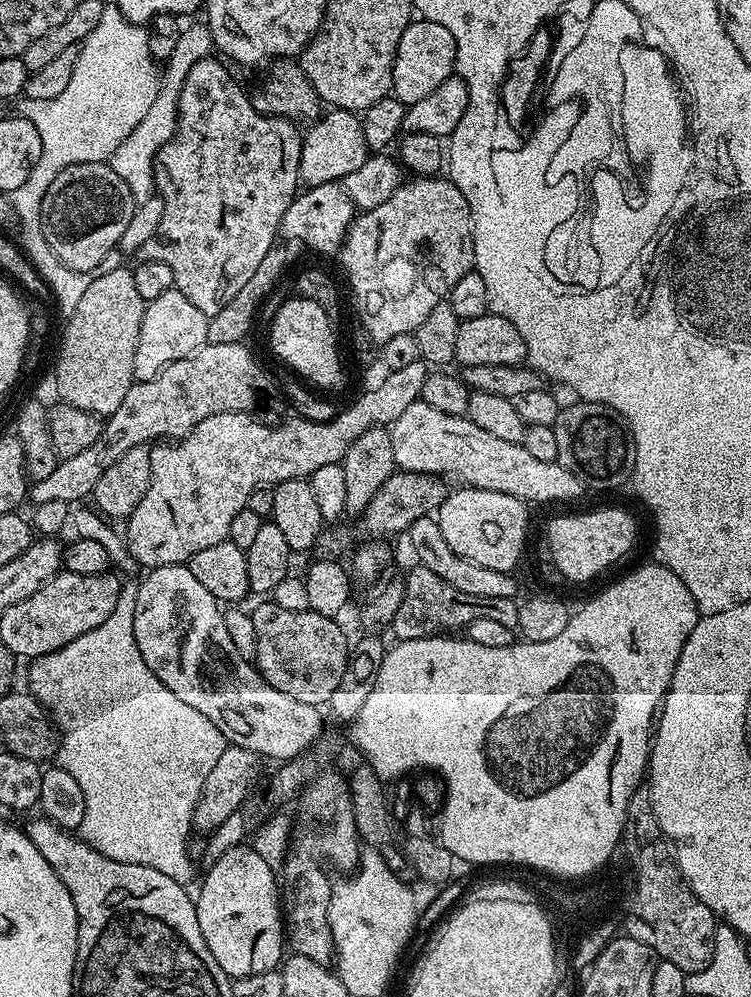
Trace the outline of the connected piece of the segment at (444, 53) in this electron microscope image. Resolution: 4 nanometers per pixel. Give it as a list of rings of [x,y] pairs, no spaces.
[[[423,18],[413,19],[406,26],[402,38],[398,42],[398,50],[392,67],[392,91],[405,106],[416,103],[426,95],[437,90],[448,76],[453,75],[456,66],[456,47],[454,38],[446,26],[438,22],[430,22]]]

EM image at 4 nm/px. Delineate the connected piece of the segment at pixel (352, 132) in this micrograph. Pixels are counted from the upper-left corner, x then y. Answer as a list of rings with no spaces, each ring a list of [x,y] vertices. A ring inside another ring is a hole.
[[[332,108],[303,133],[300,142],[301,181],[310,188],[343,181],[344,176],[358,170],[369,155],[359,115],[347,108]]]

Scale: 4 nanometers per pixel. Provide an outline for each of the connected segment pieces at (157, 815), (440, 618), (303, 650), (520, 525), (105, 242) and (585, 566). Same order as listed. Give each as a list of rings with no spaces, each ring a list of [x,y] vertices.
[[[125,579],[123,583],[120,585],[120,593],[118,594],[118,602],[114,606],[114,611],[110,613],[110,618],[106,618],[106,622],[102,622],[102,626],[98,626],[94,630],[90,630],[90,634],[82,634],[82,638],[74,638],[74,642],[70,642],[66,646],[62,646],[56,652],[51,652],[50,654],[46,654],[45,656],[35,657],[31,661],[32,664],[28,668],[28,684],[26,684],[27,691],[31,692],[33,696],[36,697],[37,702],[39,704],[43,704],[44,711],[48,713],[49,716],[52,717],[52,723],[56,725],[56,731],[58,733],[58,747],[56,750],[56,755],[54,757],[55,763],[62,770],[66,770],[69,772],[74,779],[78,782],[78,787],[82,790],[82,798],[86,798],[86,815],[82,818],[82,826],[78,830],[78,835],[81,840],[84,840],[86,843],[91,844],[92,847],[96,848],[101,852],[106,858],[114,858],[114,862],[126,862],[127,864],[137,864],[138,866],[150,866],[154,870],[162,870],[162,874],[166,874],[166,878],[174,878],[178,883],[182,885],[187,885],[189,883],[188,879],[192,876],[192,862],[194,866],[194,860],[188,857],[188,835],[193,835],[194,829],[192,827],[192,816],[196,812],[196,803],[198,802],[198,798],[200,797],[200,791],[202,790],[202,786],[206,782],[206,777],[210,775],[210,770],[214,767],[218,758],[222,758],[222,754],[224,753],[224,749],[226,747],[226,741],[222,734],[222,731],[218,730],[217,726],[214,726],[214,723],[210,722],[209,718],[206,718],[205,715],[201,713],[201,711],[194,710],[193,707],[189,705],[189,703],[182,702],[181,699],[177,697],[173,693],[172,690],[168,690],[166,686],[162,684],[155,677],[150,670],[150,667],[146,666],[146,662],[143,661],[142,653],[138,650],[138,644],[135,641],[134,636],[134,614],[135,614],[135,596],[137,589],[137,581],[127,580]]]
[[[419,563],[409,570],[408,577],[403,577],[402,583],[402,602],[390,625],[390,631],[396,635],[397,641],[452,634],[457,631],[455,628],[467,629],[474,618],[495,618],[502,622],[502,626],[518,629],[520,605],[513,598],[474,598],[474,594],[462,594],[462,590],[450,586],[450,582],[442,582],[434,570],[426,570],[426,566]]]
[[[265,602],[256,609],[251,609],[250,615],[254,622],[256,639],[254,667],[262,678],[282,694],[290,694],[301,702],[327,705],[331,695],[338,690],[338,684],[346,671],[349,658],[350,637],[348,638],[347,634],[336,625],[337,621],[331,616],[323,616],[311,610],[307,612],[282,610],[282,606],[271,602]]]
[[[460,486],[449,491],[448,496],[441,502],[438,509],[440,533],[446,538],[450,550],[478,566],[490,566],[490,570],[512,572],[524,552],[524,543],[528,540],[528,511],[529,505],[525,501],[514,498],[510,494],[502,494],[498,490],[482,490]]]
[[[111,163],[72,164],[57,174],[54,182],[50,182],[50,190],[46,190],[46,198],[42,198],[40,229],[50,250],[54,250],[70,270],[92,274],[112,251],[117,251],[133,207],[130,186],[114,174]]]
[[[600,508],[597,512],[576,512],[573,516],[556,516],[548,524],[550,560],[573,585],[584,584],[599,572],[616,564],[632,548],[636,540],[636,524],[628,512],[620,508]]]

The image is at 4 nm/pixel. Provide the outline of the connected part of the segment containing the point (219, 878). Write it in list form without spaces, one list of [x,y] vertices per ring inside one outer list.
[[[239,846],[227,850],[213,865],[203,873],[204,881],[200,884],[200,893],[195,893],[198,926],[202,926],[202,938],[214,954],[214,962],[222,966],[229,978],[253,976],[279,969],[286,956],[286,933],[282,919],[282,892],[278,887],[278,876],[273,865],[258,854],[255,847]]]

